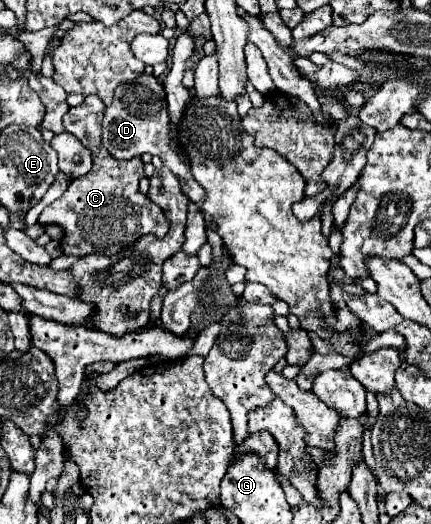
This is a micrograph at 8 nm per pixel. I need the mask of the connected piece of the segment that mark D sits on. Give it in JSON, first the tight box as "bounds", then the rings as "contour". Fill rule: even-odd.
{"bounds":[102,73,204,203],"contour":[[[142,73],[134,81],[116,87],[114,101],[106,107],[102,119],[102,145],[116,159],[134,159],[144,153],[158,155],[162,163],[180,179],[182,191],[190,201],[200,203],[200,199],[204,199],[204,189],[196,183],[196,179],[192,179],[192,173],[186,165],[182,165],[180,155],[170,147],[170,115],[168,105],[164,103],[164,87],[156,81],[156,77]]]}

